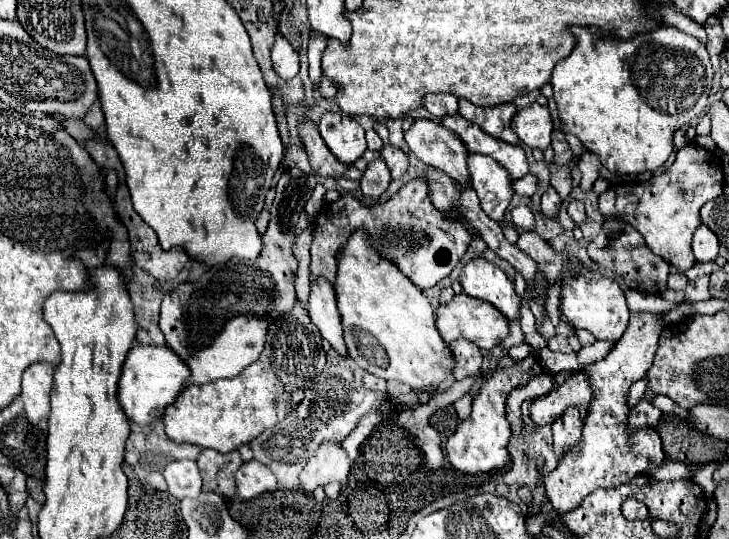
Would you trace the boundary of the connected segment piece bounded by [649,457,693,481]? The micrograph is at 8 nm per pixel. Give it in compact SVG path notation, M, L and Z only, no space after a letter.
M663 459L661 461L661 467L653 467L649 469L653 477L657 479L663 479L663 481L671 481L671 479L687 479L687 477L693 477L687 469L687 465L683 463L673 463L673 459Z

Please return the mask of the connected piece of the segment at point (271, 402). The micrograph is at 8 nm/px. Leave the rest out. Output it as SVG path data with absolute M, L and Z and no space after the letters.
M297 299L289 315L269 323L263 353L255 363L233 379L217 379L201 387L189 385L165 409L165 433L177 443L193 443L219 453L231 453L239 445L251 443L261 431L273 427L305 399L305 391L299 385L321 373L327 363L321 341L321 333L313 327L307 309Z

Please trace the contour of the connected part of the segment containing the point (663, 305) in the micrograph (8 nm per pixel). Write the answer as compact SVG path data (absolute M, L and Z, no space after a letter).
M633 289L627 291L627 305L629 305L631 311L653 311L653 309L665 311L665 309L677 307L675 303L665 301L659 295L645 295L645 293L639 293L639 291L633 291Z

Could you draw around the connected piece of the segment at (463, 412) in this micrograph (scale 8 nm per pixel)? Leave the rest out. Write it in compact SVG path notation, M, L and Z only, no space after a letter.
M465 393L461 399L457 399L457 401L453 403L453 407L455 407L455 411L457 411L457 415L459 415L461 419L465 419L465 417L469 415L469 411L471 411L471 401L473 401L473 395L471 395L471 393Z

